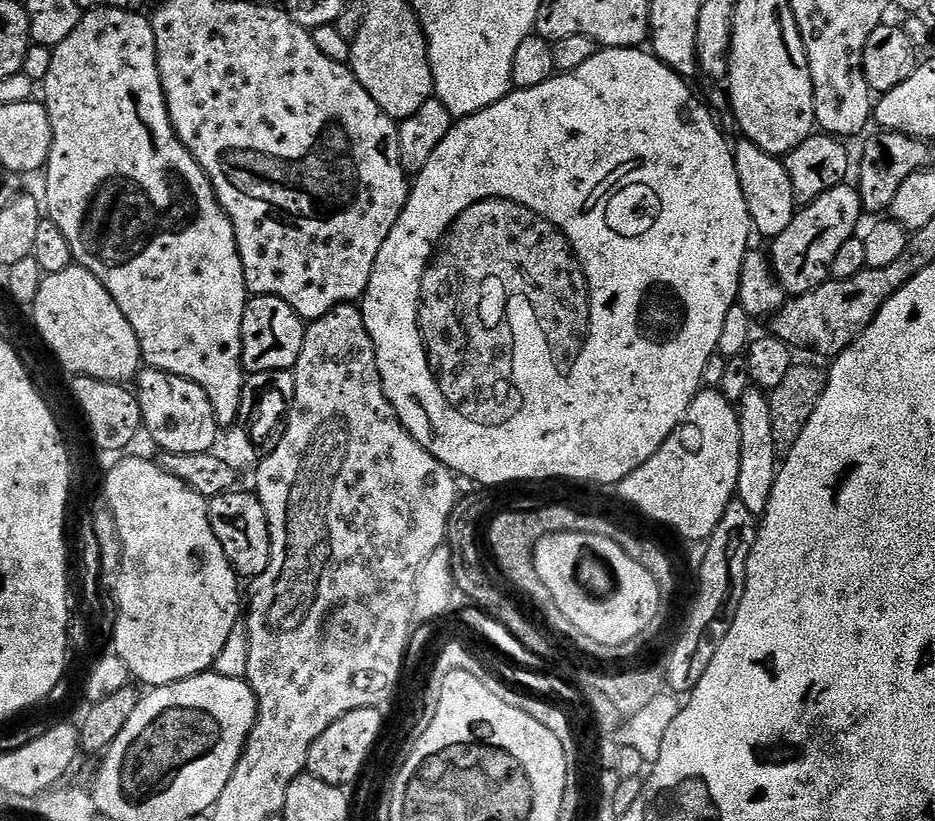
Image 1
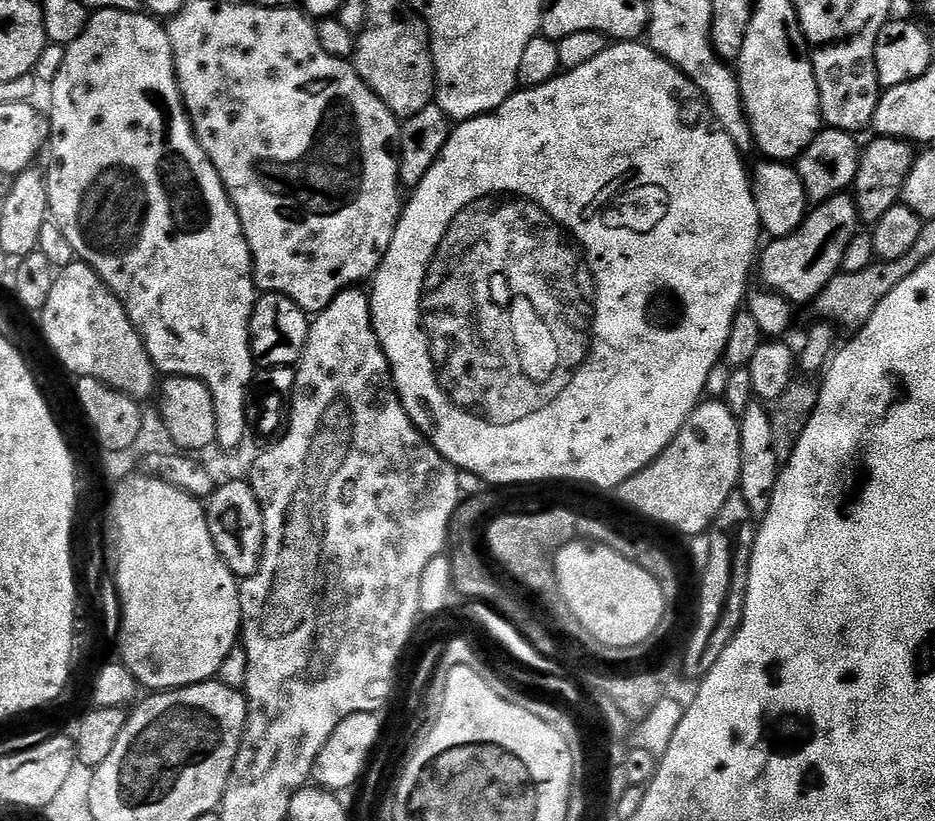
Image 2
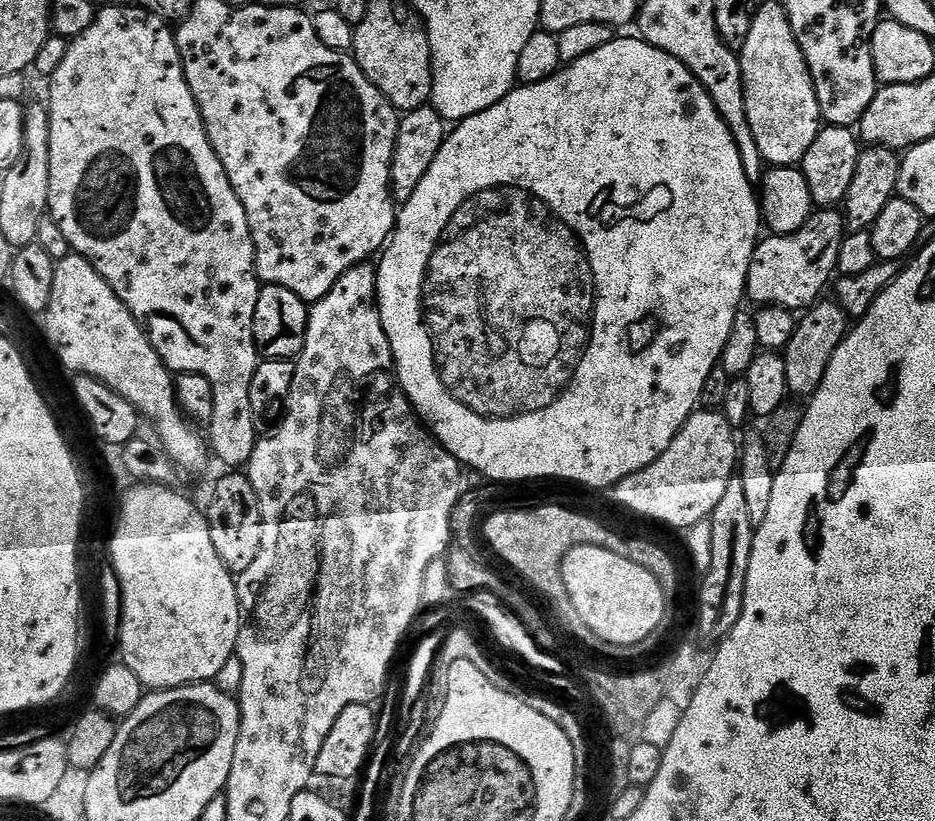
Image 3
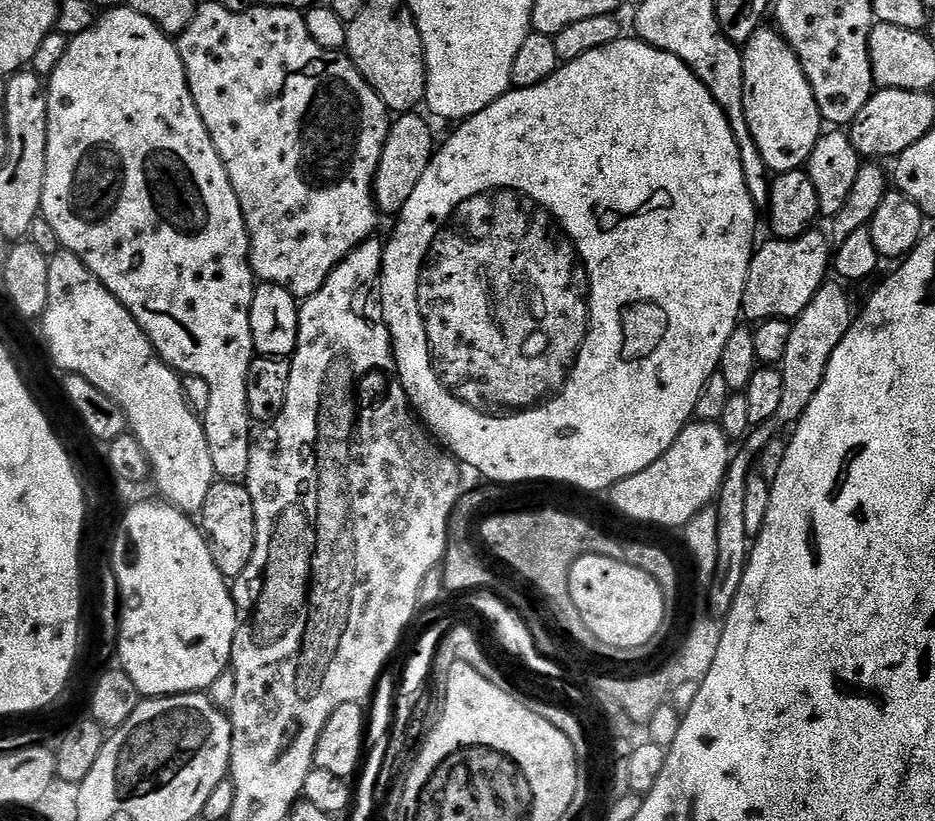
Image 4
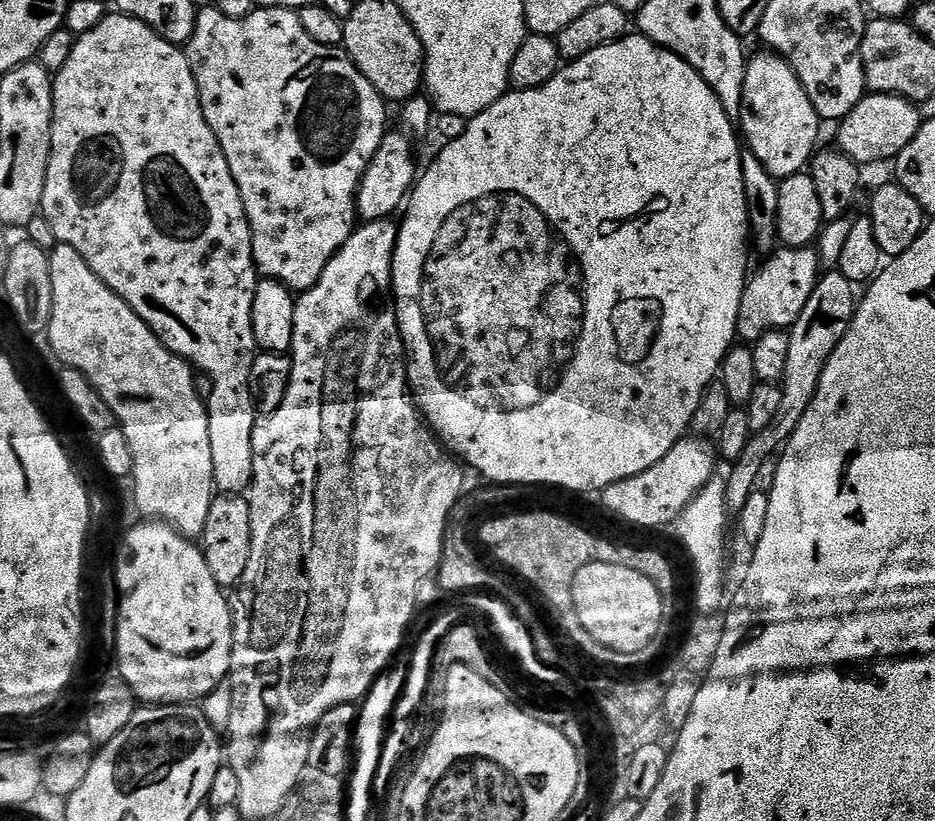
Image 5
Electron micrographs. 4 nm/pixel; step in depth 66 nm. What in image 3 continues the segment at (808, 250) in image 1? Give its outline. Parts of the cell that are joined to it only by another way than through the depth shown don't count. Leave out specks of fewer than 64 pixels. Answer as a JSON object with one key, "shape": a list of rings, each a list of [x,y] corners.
{"shape":[[[820,210],[794,234],[761,239],[750,258],[747,299],[752,299],[756,306],[789,310],[804,310],[817,303],[824,283],[831,281],[836,272],[836,252],[845,235],[843,215],[836,210]]]}

